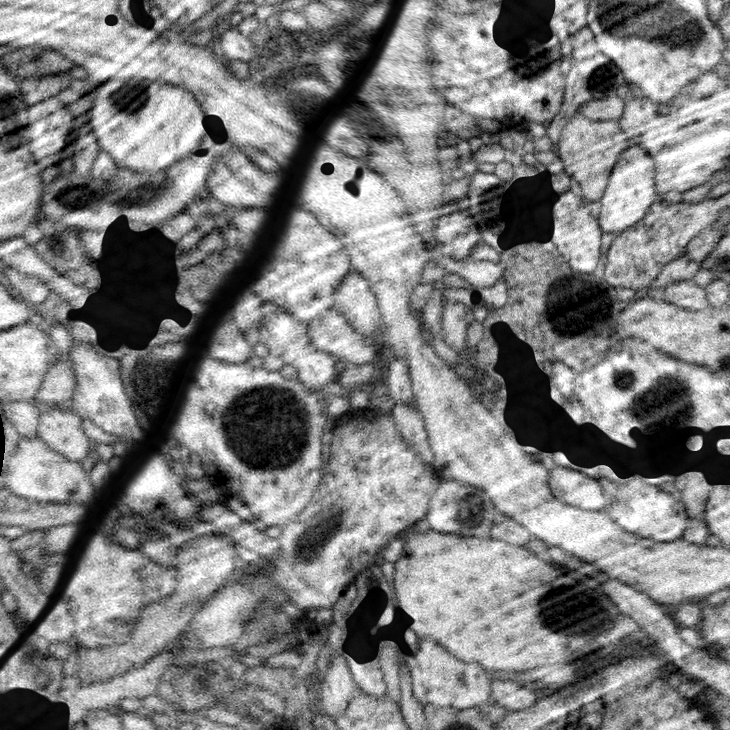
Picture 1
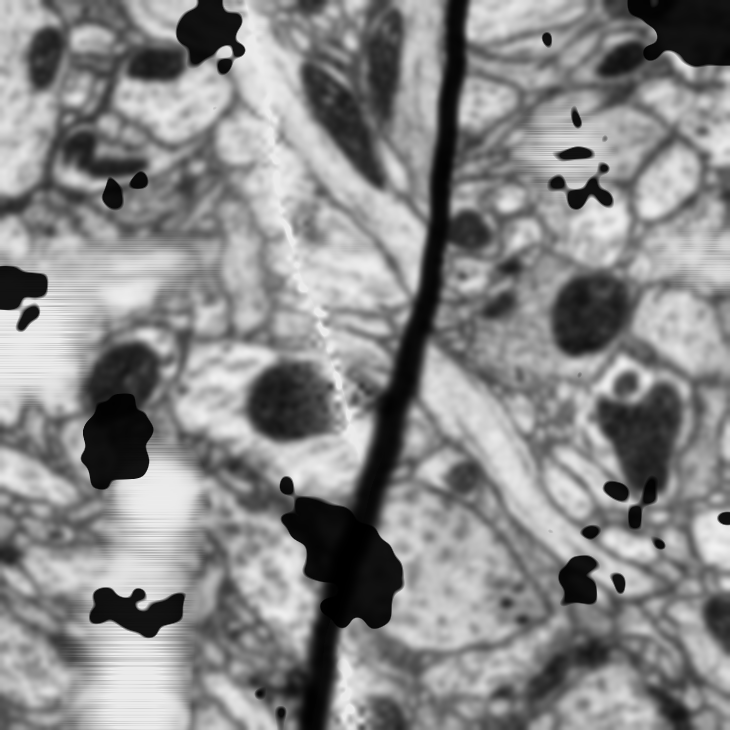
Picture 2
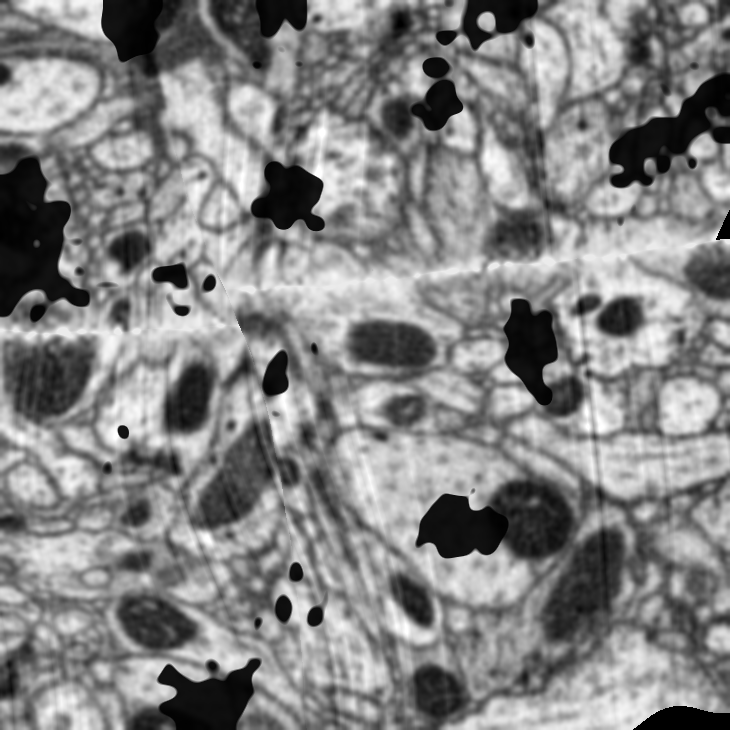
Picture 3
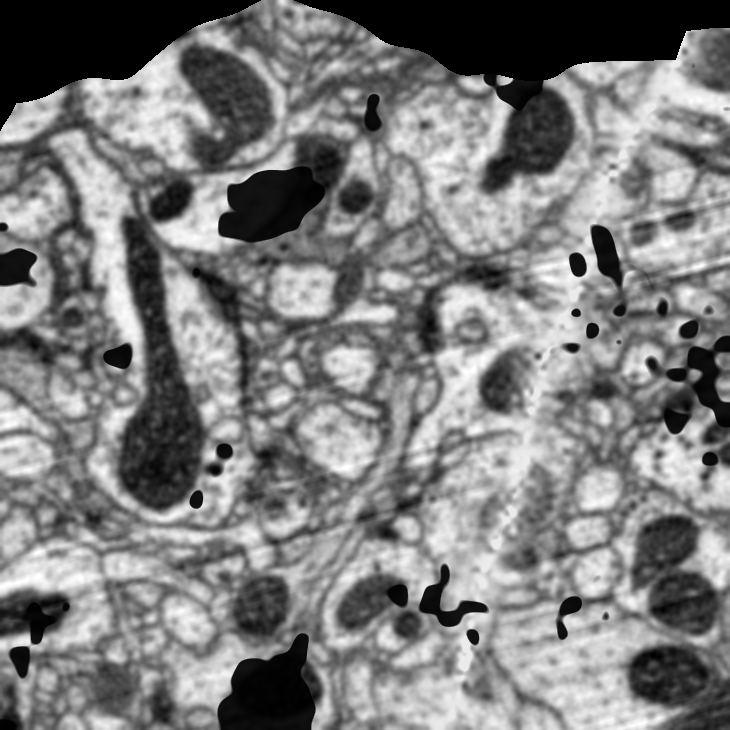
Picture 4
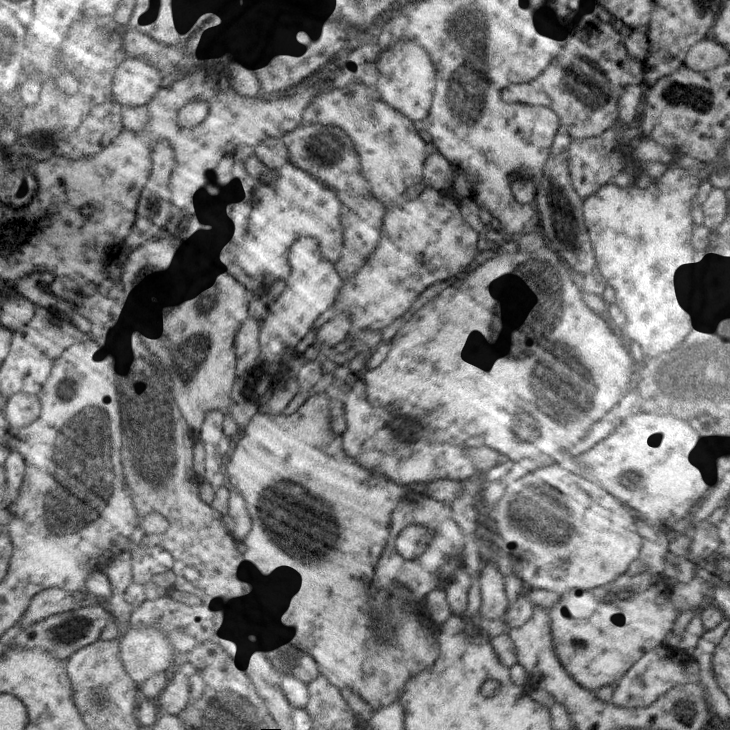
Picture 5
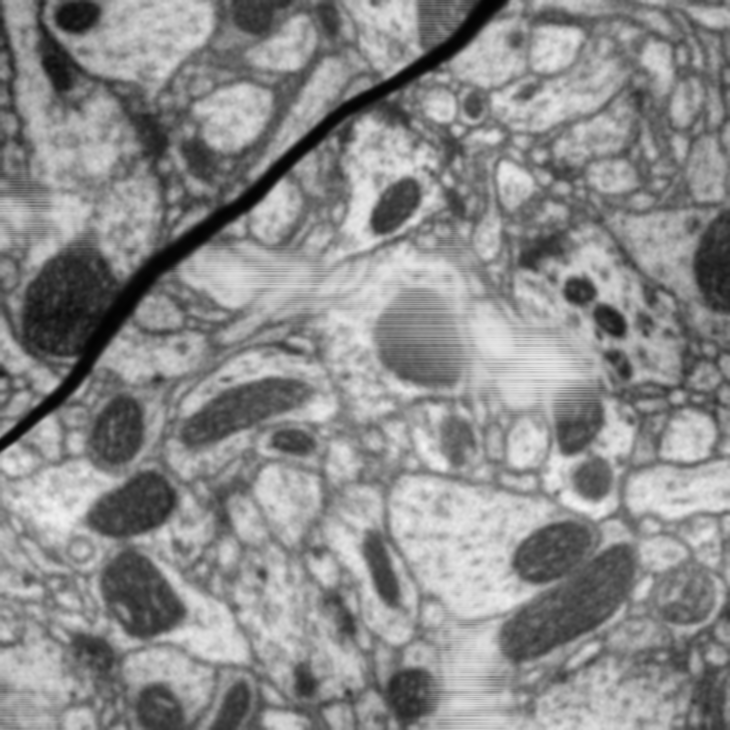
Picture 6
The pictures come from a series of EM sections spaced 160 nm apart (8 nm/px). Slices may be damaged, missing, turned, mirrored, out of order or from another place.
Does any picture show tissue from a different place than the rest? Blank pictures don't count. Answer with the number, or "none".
5

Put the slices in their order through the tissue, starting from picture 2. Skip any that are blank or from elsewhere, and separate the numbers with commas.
2, 1, 3, 6, 4

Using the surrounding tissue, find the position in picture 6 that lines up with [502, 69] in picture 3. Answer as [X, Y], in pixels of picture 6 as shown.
[517, 97]

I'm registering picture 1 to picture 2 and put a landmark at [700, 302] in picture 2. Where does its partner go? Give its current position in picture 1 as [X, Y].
[670, 311]

